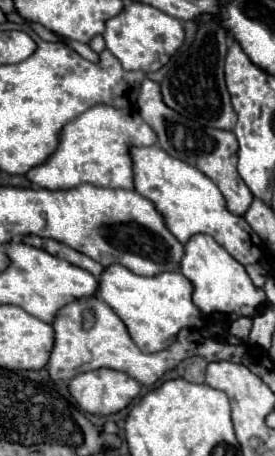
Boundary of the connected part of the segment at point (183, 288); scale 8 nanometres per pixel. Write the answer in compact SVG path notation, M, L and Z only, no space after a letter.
M121 264L107 266L99 276L97 296L105 300L115 314L123 320L129 336L141 352L151 354L165 350L181 328L201 328L203 314L191 302L193 286L181 272L161 272L155 276L139 276Z

